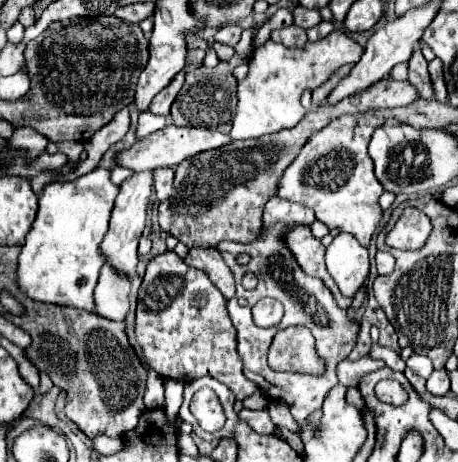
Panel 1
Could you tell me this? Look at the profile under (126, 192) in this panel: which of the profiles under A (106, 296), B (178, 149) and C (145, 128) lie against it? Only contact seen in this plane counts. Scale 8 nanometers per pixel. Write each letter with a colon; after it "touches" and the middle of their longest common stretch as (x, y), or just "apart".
A: touches (116, 271)
B: touches (142, 170)
C: apart

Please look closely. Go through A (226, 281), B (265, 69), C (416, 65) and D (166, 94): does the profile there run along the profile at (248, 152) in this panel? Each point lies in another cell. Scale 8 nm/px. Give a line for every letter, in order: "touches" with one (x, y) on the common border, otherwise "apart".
A: touches (203, 246)
B: touches (270, 133)
C: touches (414, 87)
D: apart

